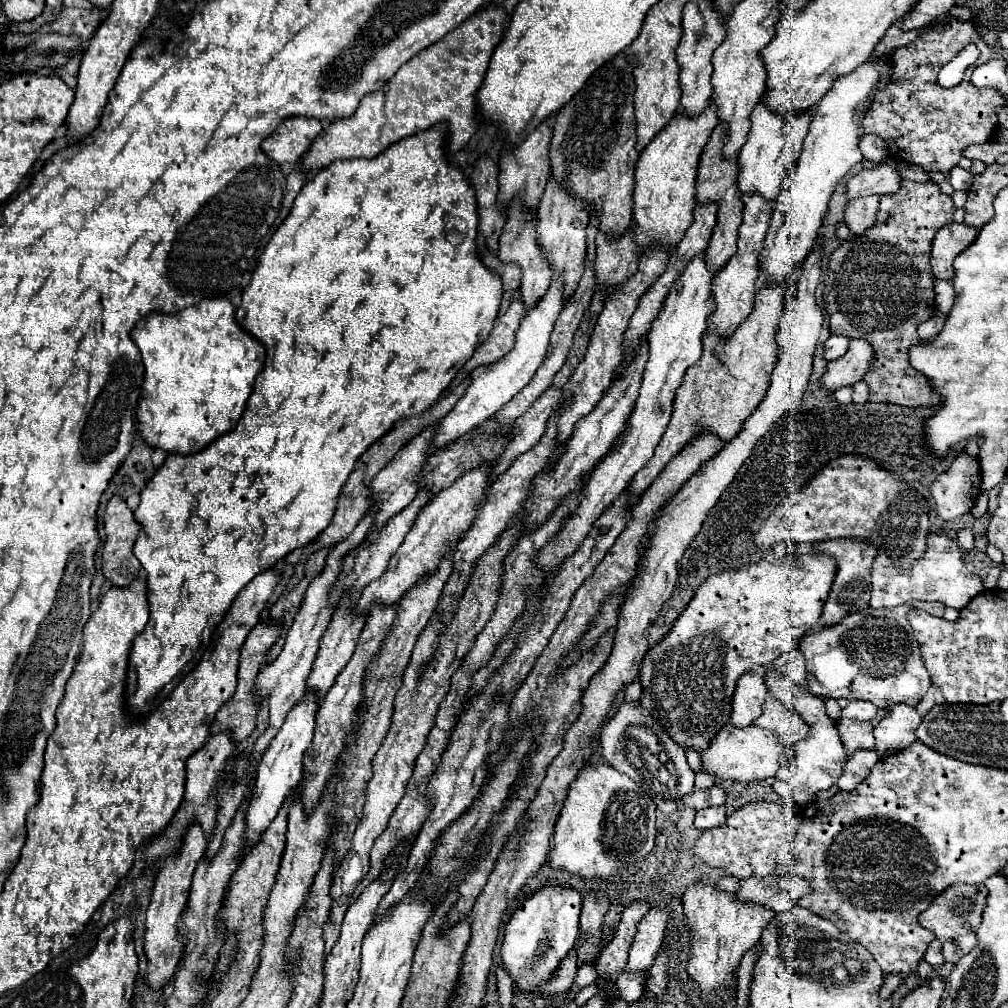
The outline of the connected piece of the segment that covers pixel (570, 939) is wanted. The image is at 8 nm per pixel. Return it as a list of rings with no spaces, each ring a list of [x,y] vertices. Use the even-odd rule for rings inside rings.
[[[542,886],[530,894],[510,916],[504,928],[502,942],[502,964],[522,990],[534,990],[538,984],[554,976],[554,970],[560,966],[560,960],[578,940],[578,918],[582,908],[582,896],[570,886]]]

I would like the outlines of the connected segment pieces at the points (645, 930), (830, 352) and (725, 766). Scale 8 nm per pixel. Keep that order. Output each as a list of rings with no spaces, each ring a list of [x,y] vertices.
[[[652,908],[638,924],[638,932],[630,946],[630,958],[626,970],[642,972],[652,966],[654,956],[662,944],[664,932],[668,924],[668,910]]]
[[[830,336],[824,342],[824,358],[826,360],[836,360],[848,350],[848,338],[846,336]]]
[[[722,726],[710,746],[700,752],[702,772],[716,776],[720,780],[734,780],[734,782],[752,782],[752,780],[766,780],[776,776],[780,768],[780,756],[784,746],[776,742],[776,734],[758,726],[738,728],[738,726]]]

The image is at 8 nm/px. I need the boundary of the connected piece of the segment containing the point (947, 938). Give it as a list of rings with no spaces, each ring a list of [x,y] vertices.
[[[962,884],[962,886],[948,886],[934,902],[918,916],[918,922],[932,930],[936,938],[942,942],[942,954],[946,962],[956,964],[962,956],[966,956],[976,946],[976,930],[982,920],[986,890],[982,890],[982,884]]]

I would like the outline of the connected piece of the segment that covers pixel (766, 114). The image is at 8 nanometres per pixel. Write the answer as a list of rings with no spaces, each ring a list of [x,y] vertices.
[[[758,102],[758,106],[752,112],[752,128],[748,134],[746,144],[740,150],[738,156],[738,180],[736,186],[740,190],[740,196],[750,196],[750,194],[760,194],[766,200],[776,200],[780,194],[780,184],[786,176],[786,170],[796,164],[800,150],[802,150],[802,142],[808,134],[808,126],[810,126],[810,112],[802,112],[794,118],[790,116],[778,116],[772,114],[770,110],[766,110],[766,106],[762,102]]]

